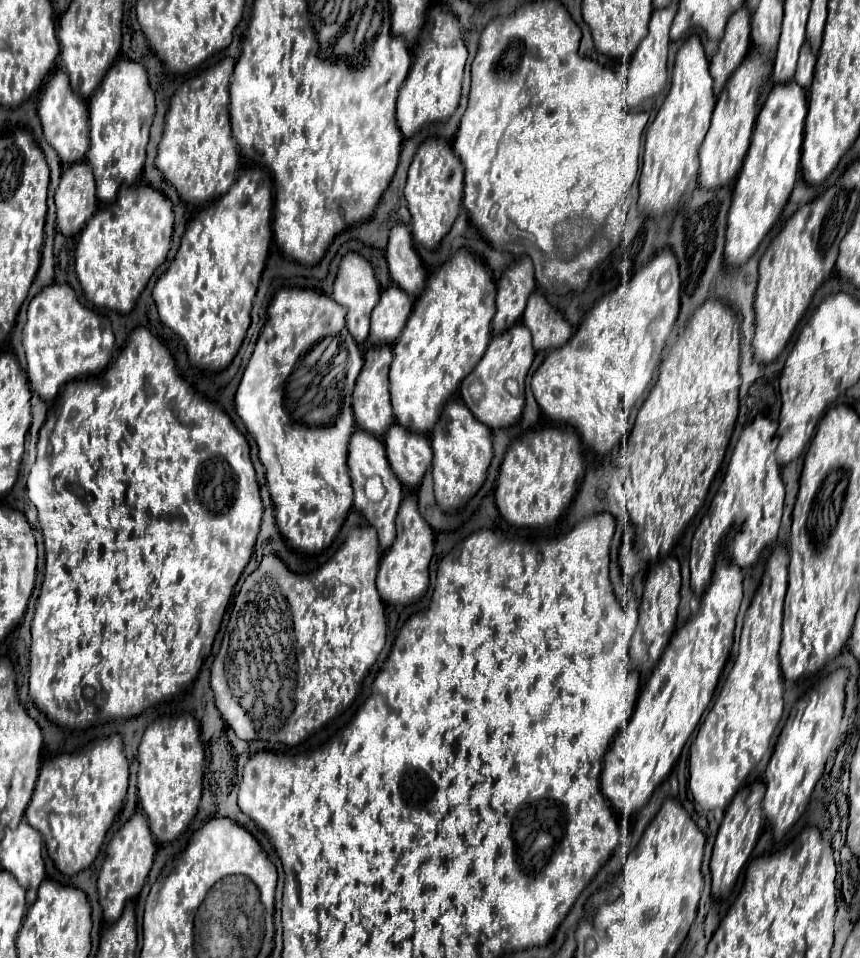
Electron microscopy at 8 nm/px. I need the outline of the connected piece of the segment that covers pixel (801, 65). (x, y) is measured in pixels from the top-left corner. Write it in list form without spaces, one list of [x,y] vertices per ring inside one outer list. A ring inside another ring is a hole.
[[[804,44],[804,46],[802,46],[802,52],[800,52],[800,58],[798,58],[796,76],[794,76],[794,82],[796,82],[796,84],[800,84],[804,90],[808,90],[808,88],[810,88],[810,84],[812,84],[814,64],[816,64],[816,56],[812,54],[810,46],[808,46],[808,44]]]

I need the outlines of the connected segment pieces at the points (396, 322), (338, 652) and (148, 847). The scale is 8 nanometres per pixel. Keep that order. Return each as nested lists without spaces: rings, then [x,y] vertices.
[[[390,284],[382,294],[380,302],[372,312],[372,326],[370,326],[370,344],[394,344],[398,334],[402,332],[414,300],[402,292],[396,284]]]
[[[354,526],[354,528],[350,528],[348,538],[336,550],[336,554],[324,566],[320,566],[316,572],[310,572],[310,574],[292,572],[280,560],[280,556],[276,552],[264,554],[260,566],[248,576],[246,590],[240,590],[238,596],[234,598],[230,620],[228,620],[228,626],[226,626],[226,632],[224,632],[224,640],[222,640],[220,652],[216,654],[216,658],[212,662],[212,670],[210,670],[210,688],[212,688],[214,698],[216,698],[216,708],[220,710],[222,718],[236,732],[238,738],[242,738],[242,740],[270,740],[270,742],[296,746],[308,734],[318,730],[322,724],[326,724],[330,718],[334,718],[336,714],[340,714],[344,708],[348,708],[352,704],[352,700],[356,698],[356,694],[360,690],[360,684],[362,684],[364,676],[368,674],[368,670],[372,668],[372,664],[376,662],[378,654],[382,652],[382,648],[386,644],[384,604],[382,604],[380,594],[376,590],[376,584],[374,584],[376,572],[378,572],[378,564],[380,564],[380,544],[378,544],[376,530],[370,528],[370,526]]]
[[[138,810],[130,816],[130,820],[124,826],[120,826],[114,832],[106,848],[106,860],[98,874],[98,894],[100,894],[100,904],[104,908],[106,922],[116,922],[124,910],[124,904],[140,894],[146,876],[152,868],[154,852],[156,852],[154,836],[150,832],[150,826],[146,824],[146,816]]]

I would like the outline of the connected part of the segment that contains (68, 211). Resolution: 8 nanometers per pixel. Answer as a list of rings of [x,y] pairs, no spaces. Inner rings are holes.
[[[80,160],[64,168],[56,190],[56,222],[64,236],[78,234],[96,210],[96,188],[90,164]]]

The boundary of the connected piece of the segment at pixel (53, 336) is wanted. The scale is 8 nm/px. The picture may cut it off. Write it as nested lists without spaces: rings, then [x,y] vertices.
[[[54,282],[50,286],[44,286],[42,292],[30,302],[28,320],[22,330],[22,344],[24,344],[24,352],[26,352],[26,360],[28,360],[26,372],[28,372],[28,380],[30,380],[32,390],[42,400],[52,402],[56,398],[60,386],[64,386],[66,382],[76,380],[80,376],[98,374],[108,368],[108,364],[112,360],[112,352],[114,352],[114,332],[112,332],[112,324],[104,316],[80,306],[70,284],[66,284],[66,282],[56,284]]]

